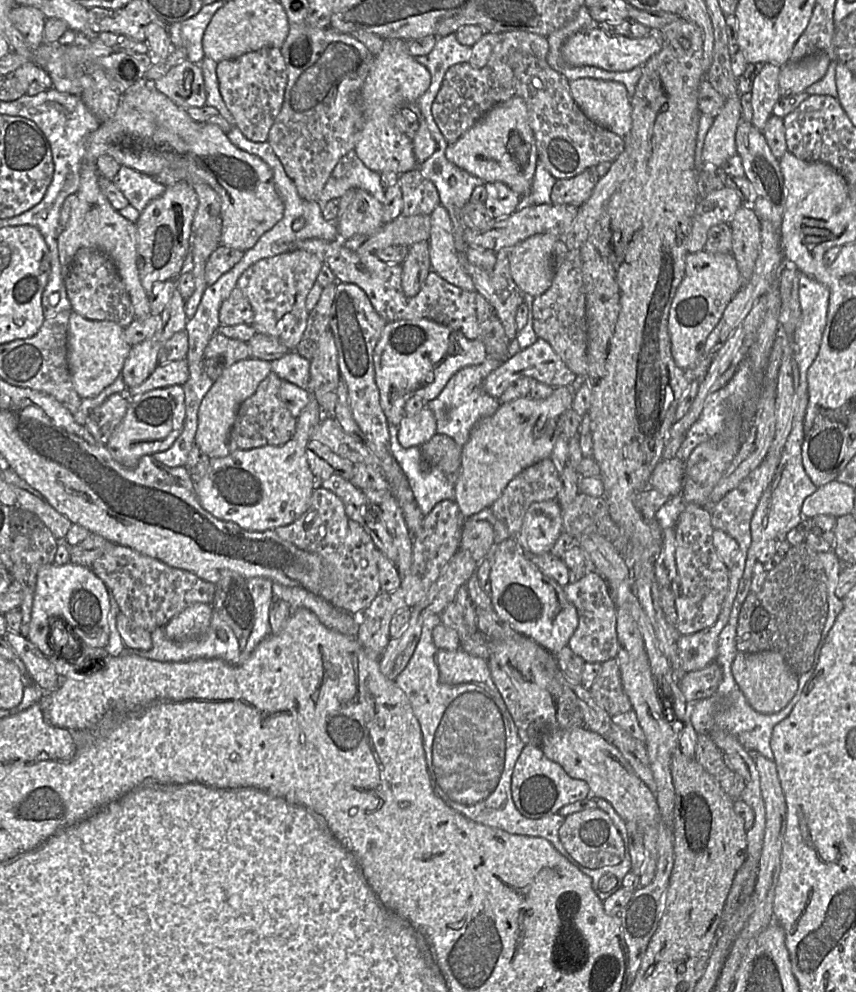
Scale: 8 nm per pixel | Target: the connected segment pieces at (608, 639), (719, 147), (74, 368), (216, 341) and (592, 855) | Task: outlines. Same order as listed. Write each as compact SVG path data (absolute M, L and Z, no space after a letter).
M592 570L578 581L563 586L563 591L568 601L576 607L579 618L578 627L567 647L587 663L603 663L616 658L619 651L616 631L617 611L605 579Z
M737 92L726 100L706 134L702 149L702 160L705 164L722 167L725 161L736 154L735 135L740 121L741 102Z
M71 311L69 316L67 360L73 386L82 399L97 396L120 375L132 346L126 341L124 328L112 321L90 320Z
M217 332L204 351L204 370L215 381L224 370L249 357L251 355L248 342L229 338Z
M599 808L581 810L565 816L559 829L559 839L567 858L578 867L597 869L616 865L625 855L624 840L611 817Z

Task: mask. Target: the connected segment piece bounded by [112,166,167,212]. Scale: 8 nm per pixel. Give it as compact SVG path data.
M121 166L112 181L127 198L129 205L139 212L142 212L153 199L161 196L167 189L151 176L126 166Z

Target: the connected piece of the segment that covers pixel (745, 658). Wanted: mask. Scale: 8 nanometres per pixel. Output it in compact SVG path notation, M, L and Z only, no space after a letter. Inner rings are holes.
M739 652L731 664L731 673L748 704L759 713L774 714L781 711L798 691L799 675L790 668L784 657L777 652Z

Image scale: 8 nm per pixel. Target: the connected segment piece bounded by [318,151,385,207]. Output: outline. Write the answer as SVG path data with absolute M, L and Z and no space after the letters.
M350 151L339 160L328 178L318 202L321 207L324 207L330 200L341 198L345 192L351 188L363 189L370 193L380 203L384 204L385 190L381 186L380 174L368 169L354 151Z

